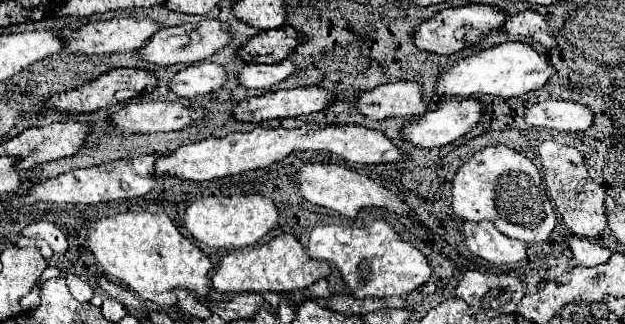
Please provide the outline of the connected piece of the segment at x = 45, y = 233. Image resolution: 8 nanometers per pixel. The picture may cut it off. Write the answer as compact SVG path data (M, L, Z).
M38 221L38 223L32 223L28 225L24 231L22 231L24 237L32 237L32 239L44 239L54 253L66 253L68 249L68 241L64 237L64 233L54 225L54 223L46 223L46 221Z

